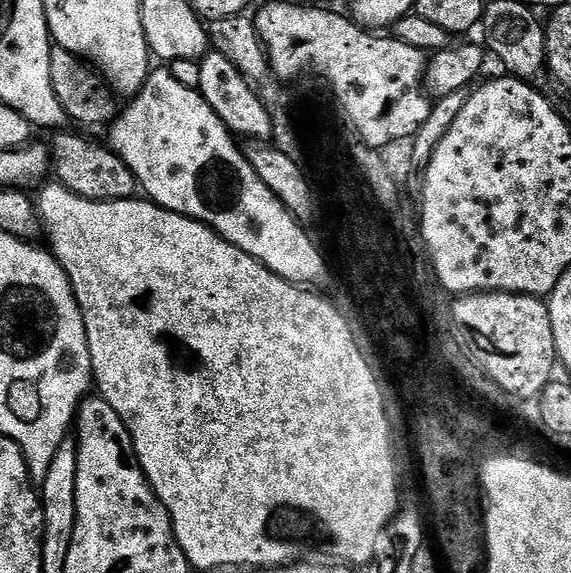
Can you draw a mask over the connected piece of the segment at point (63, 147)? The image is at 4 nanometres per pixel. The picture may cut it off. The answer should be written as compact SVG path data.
M57 131L52 134L51 169L56 180L66 185L71 192L92 201L128 201L138 192L135 175L119 159L112 149L104 144L88 141L80 132Z

